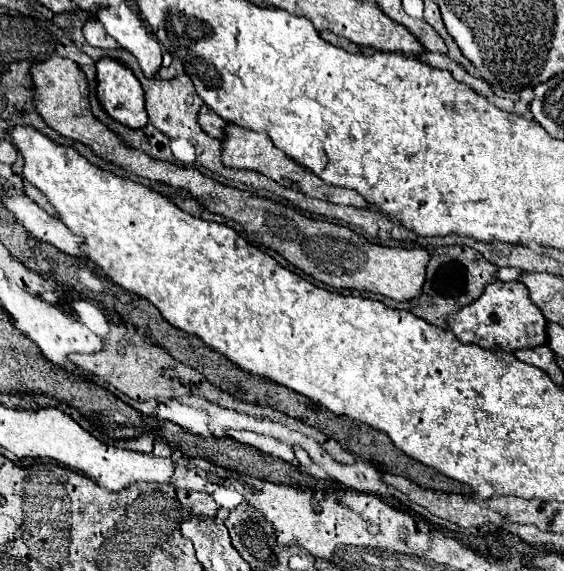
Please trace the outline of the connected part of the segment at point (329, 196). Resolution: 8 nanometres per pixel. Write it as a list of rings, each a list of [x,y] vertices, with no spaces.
[[[227,124],[225,132],[227,132],[227,140],[223,142],[223,154],[221,154],[225,166],[255,170],[255,172],[275,180],[277,184],[281,184],[285,188],[297,188],[299,192],[303,192],[303,194],[307,194],[311,198],[317,198],[317,200],[329,200],[333,204],[347,204],[347,206],[353,206],[353,208],[371,208],[371,204],[367,200],[363,200],[357,192],[325,184],[319,176],[315,176],[307,168],[303,168],[301,164],[295,164],[295,160],[291,160],[279,148],[275,148],[275,144],[269,140],[269,136],[239,128],[235,124]]]

